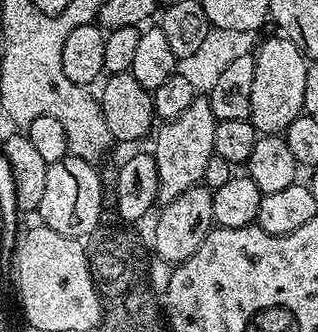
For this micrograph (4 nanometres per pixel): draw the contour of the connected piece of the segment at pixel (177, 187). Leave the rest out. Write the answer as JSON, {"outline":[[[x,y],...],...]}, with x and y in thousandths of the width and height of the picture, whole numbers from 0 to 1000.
{"outline":[[[623,286],[591,322],[579,322],[579,334],[566,334],[566,346],[553,346],[553,358],[519,367],[509,392],[494,392],[497,440],[481,440],[478,458],[497,518],[500,608],[553,599],[553,587],[579,587],[579,575],[632,548],[654,479],[673,473],[667,416],[679,407],[682,367],[667,346],[657,289]]]}

